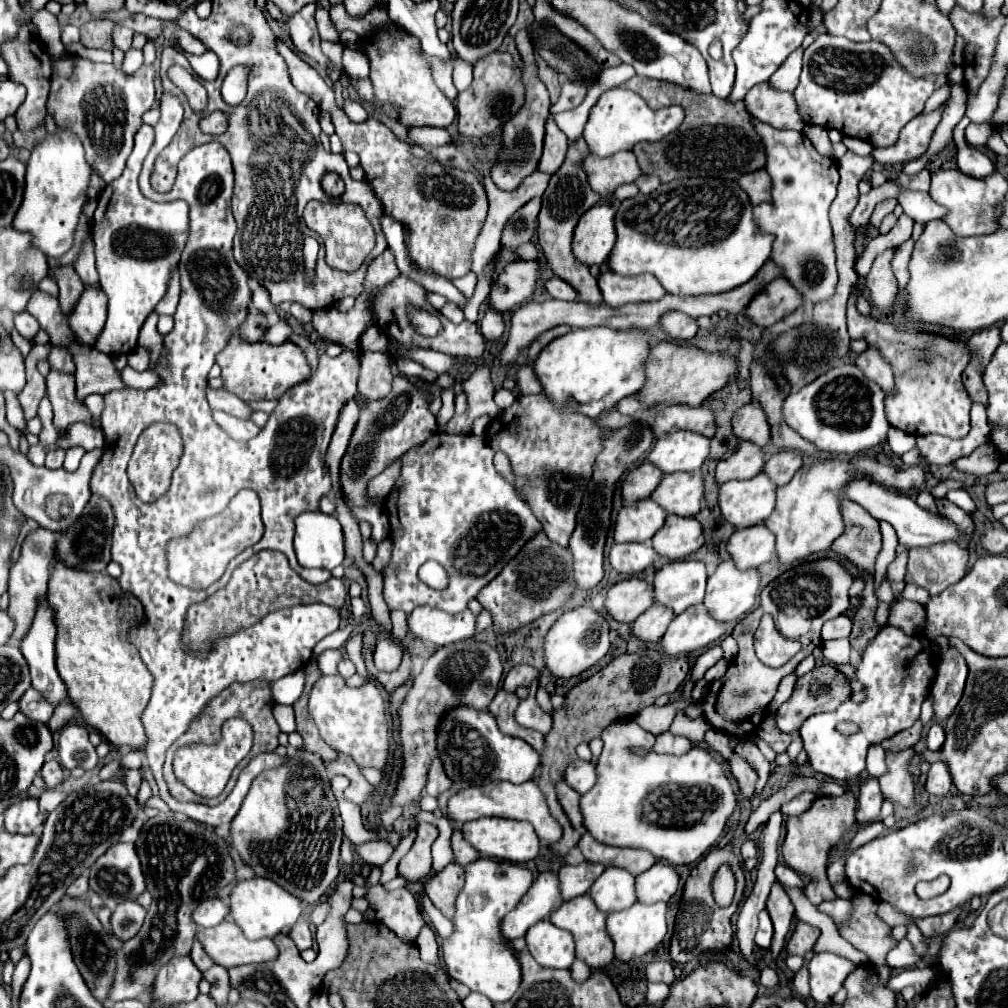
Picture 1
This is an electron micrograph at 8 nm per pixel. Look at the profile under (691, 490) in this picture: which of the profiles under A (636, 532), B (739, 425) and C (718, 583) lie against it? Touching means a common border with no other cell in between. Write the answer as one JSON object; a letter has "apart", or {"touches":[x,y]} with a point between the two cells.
{"A":{"touches":[659,505]},"B":"apart","C":"apart"}

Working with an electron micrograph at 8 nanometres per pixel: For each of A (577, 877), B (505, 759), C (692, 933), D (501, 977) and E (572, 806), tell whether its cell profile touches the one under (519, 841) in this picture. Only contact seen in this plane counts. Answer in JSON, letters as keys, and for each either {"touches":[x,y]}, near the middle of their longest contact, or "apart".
{"A":"apart","B":"apart","C":"apart","D":{"touches":[504,859]},"E":"apart"}

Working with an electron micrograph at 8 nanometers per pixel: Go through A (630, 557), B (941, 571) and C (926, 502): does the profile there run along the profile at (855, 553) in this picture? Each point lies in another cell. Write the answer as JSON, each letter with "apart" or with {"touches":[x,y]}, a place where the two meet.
{"A":"apart","B":"apart","C":"apart"}

